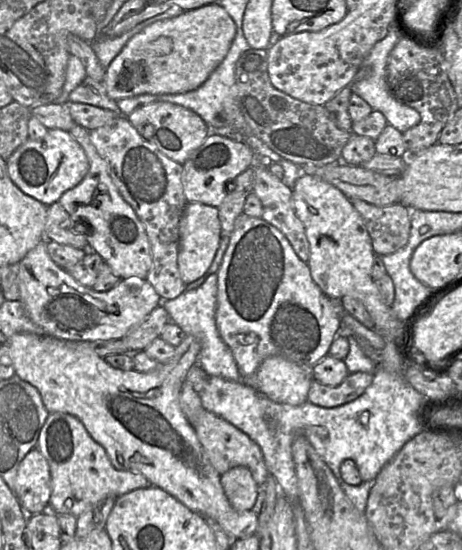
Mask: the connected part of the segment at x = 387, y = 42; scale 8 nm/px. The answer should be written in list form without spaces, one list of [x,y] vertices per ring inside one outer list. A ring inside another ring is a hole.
[[[395,19],[388,34],[374,45],[369,56],[364,61],[364,65],[368,66],[370,69],[370,75],[363,80],[353,82],[351,84],[352,93],[357,94],[364,101],[366,101],[374,111],[381,112],[386,118],[387,124],[395,127],[401,133],[404,133],[408,129],[419,124],[421,119],[418,111],[396,100],[390,94],[386,85],[386,66],[388,57],[391,50],[394,48],[403,34],[404,33],[400,25]]]

